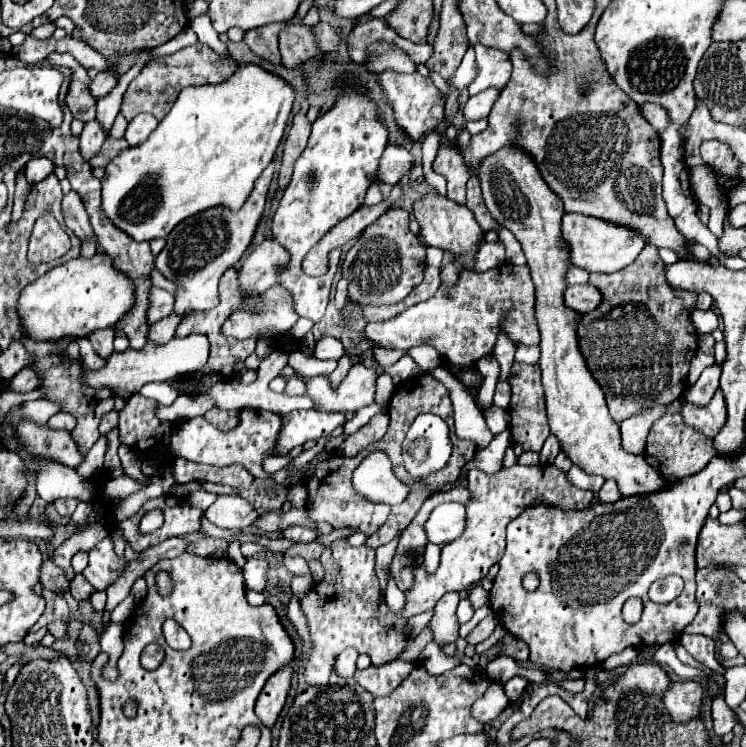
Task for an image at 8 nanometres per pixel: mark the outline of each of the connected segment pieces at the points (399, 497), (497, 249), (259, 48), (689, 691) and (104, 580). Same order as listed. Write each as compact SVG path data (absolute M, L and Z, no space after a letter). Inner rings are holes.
M378 449L368 453L356 467L352 485L360 495L366 495L368 501L372 499L384 505L398 505L408 495L408 487L394 475L388 455Z
M502 241L498 243L482 243L478 253L474 255L474 265L472 269L476 273L482 273L482 271L488 271L488 269L494 269L498 265L502 265L506 259L504 259L504 245Z
M272 23L266 27L250 29L244 33L244 43L258 55L280 63L280 51L278 51L278 33L288 27L290 23Z
M674 681L664 693L662 703L668 715L678 723L688 723L700 717L704 687L698 681Z
M112 535L98 541L96 547L88 551L88 555L90 555L90 563L82 571L82 575L97 591L104 591L120 575L120 571L128 563L124 559L122 561L116 559L116 555L114 555L114 537Z

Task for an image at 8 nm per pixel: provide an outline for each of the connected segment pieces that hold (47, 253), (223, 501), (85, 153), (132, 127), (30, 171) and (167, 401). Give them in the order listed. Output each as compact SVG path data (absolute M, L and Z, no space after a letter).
M46 211L34 223L28 261L36 263L36 265L38 263L48 263L48 261L60 259L68 251L70 251L70 237L58 225L54 215L50 211Z
M218 493L216 501L206 509L206 517L222 529L230 531L244 531L258 519L256 509L238 495Z
M90 121L86 123L82 135L80 135L80 153L86 161L90 161L92 157L98 155L102 143L104 143L106 135L102 135L102 129L98 127L98 121Z
M140 113L140 115L136 115L130 123L128 123L128 129L126 129L126 141L128 141L128 145L138 145L138 143L144 143L144 139L156 129L156 125L158 125L158 121L152 117L152 115L148 115L148 113Z
M34 157L30 159L30 163L26 163L26 177L30 183L42 181L52 171L54 171L54 163L46 157Z
M165 382L148 383L143 386L141 394L166 406L170 406L179 395L172 385Z

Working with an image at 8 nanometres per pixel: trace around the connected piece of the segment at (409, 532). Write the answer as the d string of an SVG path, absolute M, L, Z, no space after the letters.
M454 489L454 491L438 491L434 495L430 495L422 509L418 511L418 515L412 519L412 523L402 531L398 547L396 547L396 555L392 559L390 565L390 573L398 585L398 589L402 589L404 593L410 591L414 587L414 567L420 563L422 559L422 549L426 549L428 545L428 537L424 531L424 523L430 515L430 511L440 505L440 503L448 503L448 501L456 501L456 503L464 503L470 497L468 489Z

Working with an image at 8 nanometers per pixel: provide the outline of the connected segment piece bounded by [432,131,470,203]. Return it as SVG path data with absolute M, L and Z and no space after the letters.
M446 131L440 135L440 147L438 155L434 159L432 169L436 173L442 173L448 179L448 197L456 203L466 201L466 181L470 179L466 163L462 153L458 151L456 139L448 139Z

